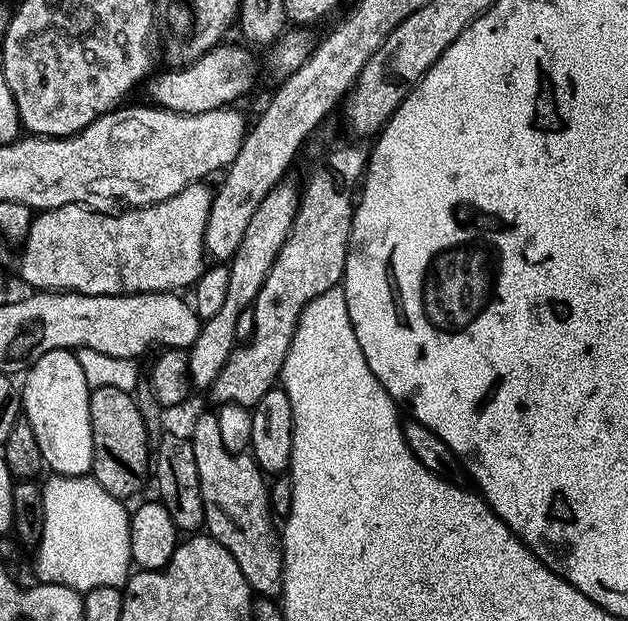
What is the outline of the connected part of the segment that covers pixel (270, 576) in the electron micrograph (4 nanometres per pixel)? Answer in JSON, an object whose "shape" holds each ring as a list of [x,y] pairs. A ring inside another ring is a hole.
{"shape":[[[209,411],[197,419],[192,433],[190,432],[190,440],[194,449],[196,467],[198,467],[205,509],[204,527],[207,534],[230,551],[230,555],[238,563],[242,575],[245,575],[253,592],[266,598],[277,598],[283,592],[284,557],[277,530],[276,533],[274,531],[275,522],[270,507],[269,488],[263,470],[259,469],[251,454],[234,454],[227,451],[222,441],[222,434],[219,433],[215,412]]]}

